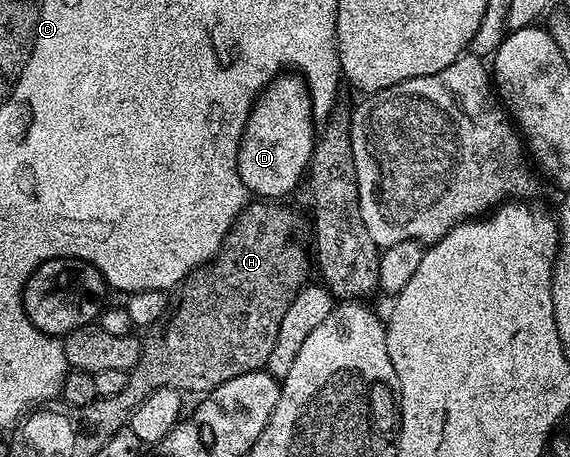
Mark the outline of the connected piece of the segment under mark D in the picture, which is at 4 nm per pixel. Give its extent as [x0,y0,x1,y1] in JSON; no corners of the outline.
[237,71,317,199]

